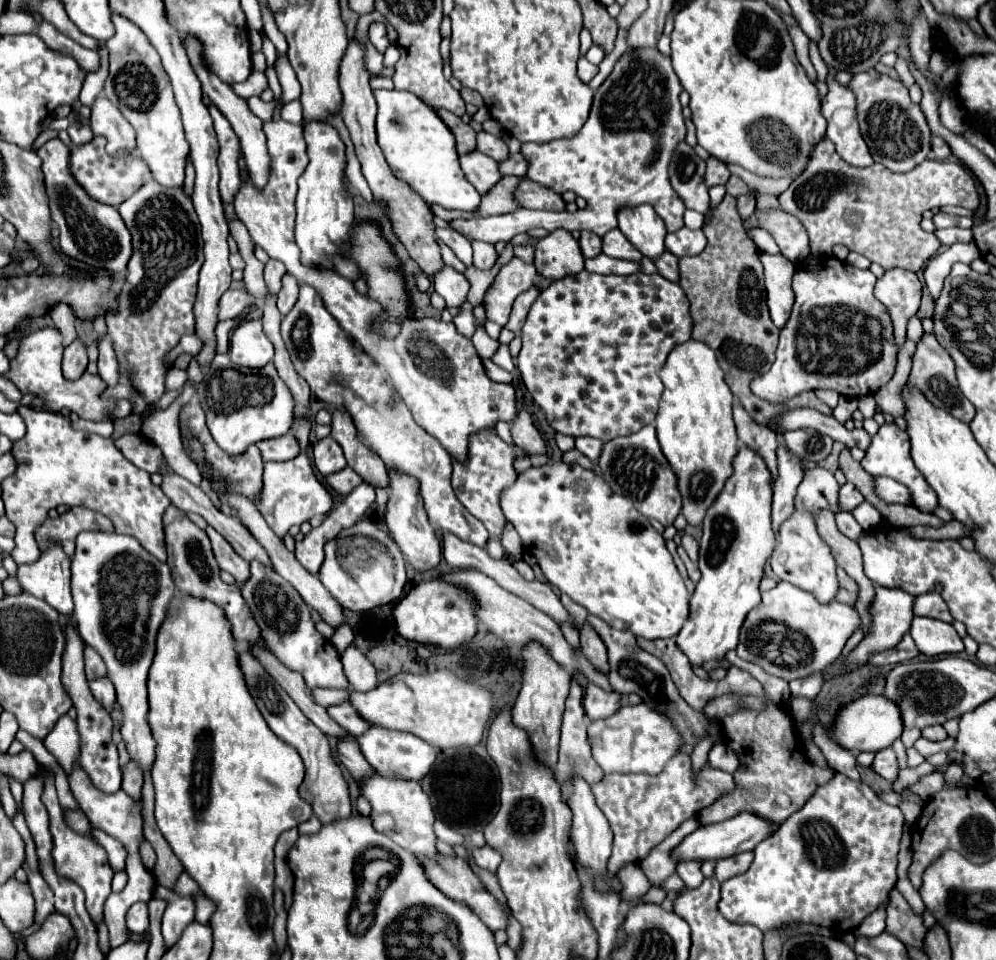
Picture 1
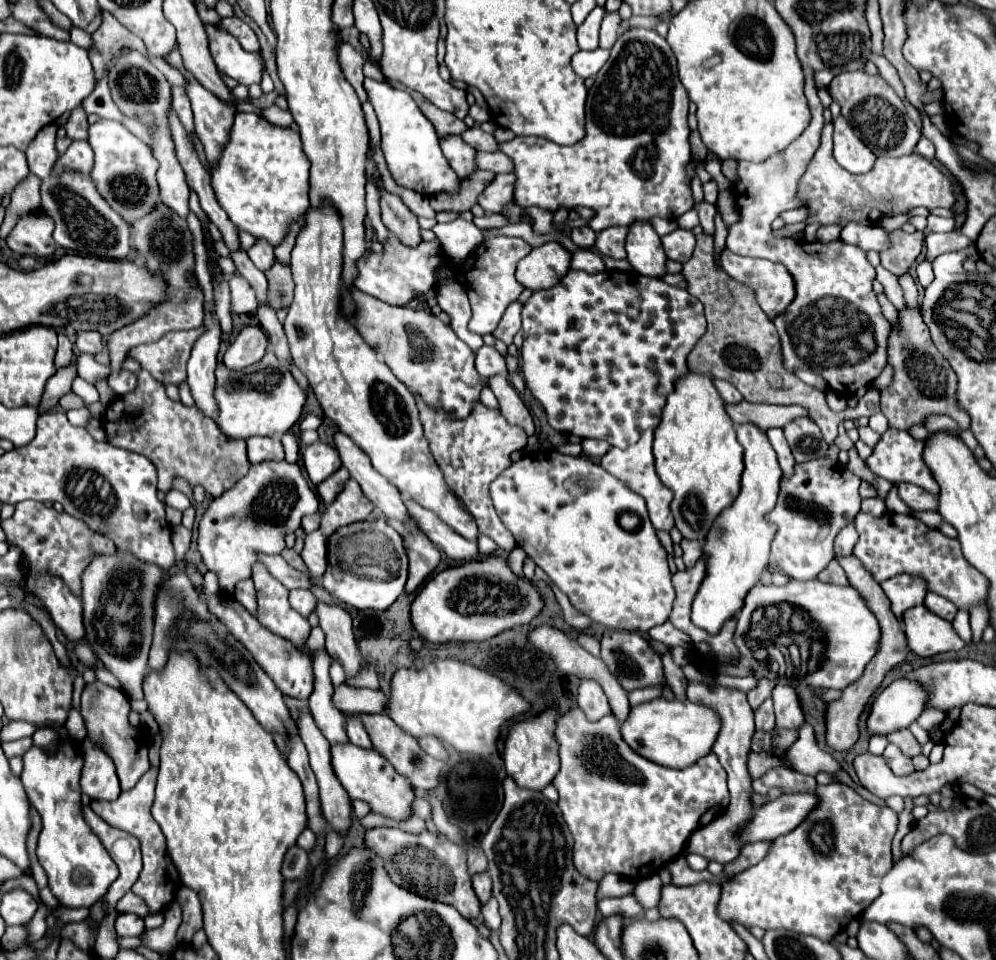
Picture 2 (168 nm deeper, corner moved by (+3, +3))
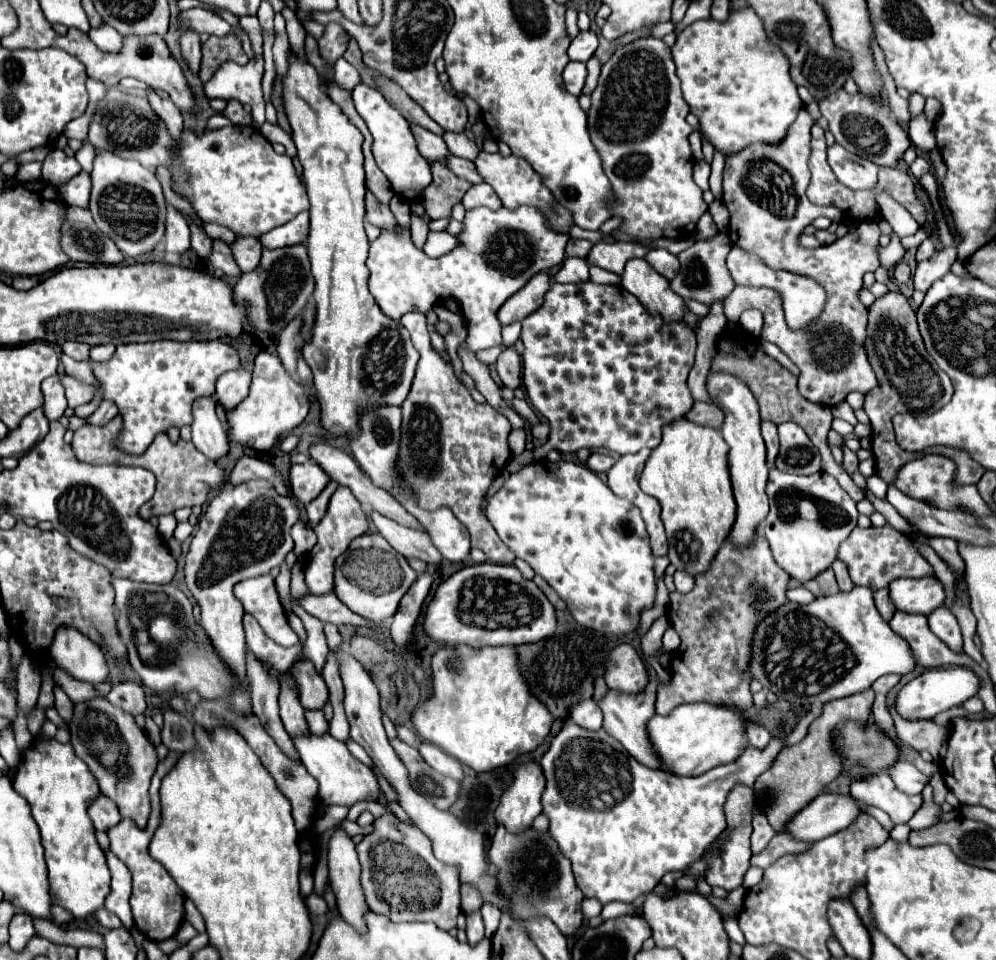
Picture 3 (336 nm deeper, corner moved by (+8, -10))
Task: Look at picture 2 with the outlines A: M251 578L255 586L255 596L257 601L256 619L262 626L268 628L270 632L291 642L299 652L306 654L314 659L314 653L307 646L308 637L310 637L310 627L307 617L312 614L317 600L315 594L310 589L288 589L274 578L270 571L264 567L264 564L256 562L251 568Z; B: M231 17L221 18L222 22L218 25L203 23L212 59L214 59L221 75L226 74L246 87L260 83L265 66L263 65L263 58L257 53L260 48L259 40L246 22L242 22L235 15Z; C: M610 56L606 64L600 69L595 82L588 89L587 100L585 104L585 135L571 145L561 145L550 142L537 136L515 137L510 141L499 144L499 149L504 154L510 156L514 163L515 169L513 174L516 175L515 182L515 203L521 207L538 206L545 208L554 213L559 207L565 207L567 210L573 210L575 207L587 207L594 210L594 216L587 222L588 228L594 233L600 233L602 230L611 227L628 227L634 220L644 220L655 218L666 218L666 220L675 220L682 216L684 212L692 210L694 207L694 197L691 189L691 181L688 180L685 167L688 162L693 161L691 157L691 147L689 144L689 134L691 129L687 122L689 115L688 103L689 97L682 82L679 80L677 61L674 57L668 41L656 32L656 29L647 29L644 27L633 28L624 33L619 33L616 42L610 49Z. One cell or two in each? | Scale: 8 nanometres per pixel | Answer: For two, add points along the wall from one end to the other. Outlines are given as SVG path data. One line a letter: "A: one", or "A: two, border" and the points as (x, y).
A: two, border (289, 589), (289, 603), (306, 617)
B: two, border (216, 25), (228, 31), (245, 49), (256, 53)
C: one

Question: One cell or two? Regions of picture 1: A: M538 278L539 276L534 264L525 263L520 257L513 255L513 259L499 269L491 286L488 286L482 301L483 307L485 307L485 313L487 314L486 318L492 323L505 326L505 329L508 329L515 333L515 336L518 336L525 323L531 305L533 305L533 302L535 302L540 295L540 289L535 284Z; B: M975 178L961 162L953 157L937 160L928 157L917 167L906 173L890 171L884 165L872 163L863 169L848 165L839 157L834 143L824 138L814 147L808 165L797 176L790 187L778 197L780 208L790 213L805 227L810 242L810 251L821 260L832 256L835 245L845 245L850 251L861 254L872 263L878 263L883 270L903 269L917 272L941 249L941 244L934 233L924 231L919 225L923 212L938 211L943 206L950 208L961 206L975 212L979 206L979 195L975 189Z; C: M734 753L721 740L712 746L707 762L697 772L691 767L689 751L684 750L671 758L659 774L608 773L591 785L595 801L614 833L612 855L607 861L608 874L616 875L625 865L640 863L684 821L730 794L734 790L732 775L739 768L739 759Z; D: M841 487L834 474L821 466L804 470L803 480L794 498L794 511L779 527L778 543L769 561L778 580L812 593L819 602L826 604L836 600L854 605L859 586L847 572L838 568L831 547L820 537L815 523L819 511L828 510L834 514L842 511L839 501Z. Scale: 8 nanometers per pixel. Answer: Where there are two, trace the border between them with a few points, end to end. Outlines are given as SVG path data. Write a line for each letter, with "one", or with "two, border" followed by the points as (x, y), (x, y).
A: two, border (534, 282), (514, 300), (504, 325)
B: one
C: two, border (706, 762), (719, 768), (732, 774)
D: two, border (837, 567), (835, 573), (838, 589), (834, 597), (835, 599)

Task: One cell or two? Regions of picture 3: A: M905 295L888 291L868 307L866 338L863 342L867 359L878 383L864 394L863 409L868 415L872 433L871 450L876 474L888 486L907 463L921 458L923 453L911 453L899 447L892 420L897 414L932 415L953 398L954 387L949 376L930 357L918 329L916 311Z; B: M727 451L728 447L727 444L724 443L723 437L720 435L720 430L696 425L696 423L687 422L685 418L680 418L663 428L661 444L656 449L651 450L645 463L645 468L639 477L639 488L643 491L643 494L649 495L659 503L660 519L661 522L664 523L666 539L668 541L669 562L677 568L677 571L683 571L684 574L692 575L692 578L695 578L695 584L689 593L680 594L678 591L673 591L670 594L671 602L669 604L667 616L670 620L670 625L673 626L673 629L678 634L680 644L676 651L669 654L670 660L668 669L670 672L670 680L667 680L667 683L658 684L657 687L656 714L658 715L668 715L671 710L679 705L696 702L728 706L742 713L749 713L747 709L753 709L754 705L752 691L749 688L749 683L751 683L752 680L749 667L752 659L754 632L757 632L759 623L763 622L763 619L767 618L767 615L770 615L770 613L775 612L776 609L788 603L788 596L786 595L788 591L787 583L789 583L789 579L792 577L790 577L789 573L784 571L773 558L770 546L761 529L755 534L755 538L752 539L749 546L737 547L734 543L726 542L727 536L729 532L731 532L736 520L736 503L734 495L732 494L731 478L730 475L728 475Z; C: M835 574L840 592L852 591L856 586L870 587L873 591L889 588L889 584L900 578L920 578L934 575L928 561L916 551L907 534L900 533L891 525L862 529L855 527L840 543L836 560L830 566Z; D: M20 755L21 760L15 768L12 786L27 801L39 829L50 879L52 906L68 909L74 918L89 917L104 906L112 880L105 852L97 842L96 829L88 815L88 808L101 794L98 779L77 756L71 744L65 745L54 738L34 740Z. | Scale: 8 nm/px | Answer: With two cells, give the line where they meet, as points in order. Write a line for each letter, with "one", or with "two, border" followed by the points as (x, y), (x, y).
A: one
B: two, border (725, 541), (718, 548), (705, 572), (695, 578)
C: two, border (836, 560), (839, 560), (846, 567), (848, 576), (856, 585)
D: one

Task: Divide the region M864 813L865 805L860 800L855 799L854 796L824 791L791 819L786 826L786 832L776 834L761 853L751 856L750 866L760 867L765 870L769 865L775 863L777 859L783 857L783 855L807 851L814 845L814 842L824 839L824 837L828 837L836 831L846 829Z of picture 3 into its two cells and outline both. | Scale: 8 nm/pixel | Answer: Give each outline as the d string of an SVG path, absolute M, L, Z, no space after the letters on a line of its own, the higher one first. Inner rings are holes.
M824 791L791 819L786 834L817 842L846 829L864 813L865 805L854 796Z
M786 832L776 834L761 853L751 856L750 866L765 870L783 855L801 853L809 850L813 845L814 842L811 840L796 839L795 836Z

